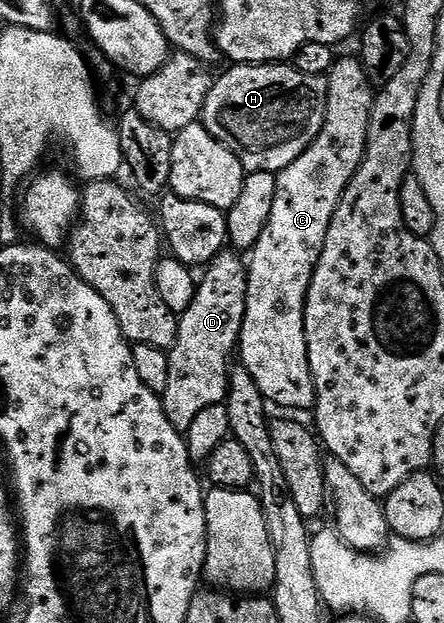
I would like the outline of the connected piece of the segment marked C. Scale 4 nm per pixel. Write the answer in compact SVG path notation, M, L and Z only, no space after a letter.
M338 57L334 61L333 66L329 69L327 75L329 80L329 91L327 92L327 112L325 113L325 123L319 132L319 136L312 144L307 147L299 157L294 160L287 168L283 168L277 174L277 187L275 188L275 204L271 204L271 216L267 220L267 224L263 228L263 236L259 236L259 240L253 245L253 249L247 258L247 269L249 271L249 283L247 284L247 304L245 305L245 315L243 316L243 328L241 329L241 341L239 343L239 362L247 368L247 372L251 372L251 377L255 379L255 384L259 384L259 392L263 392L266 403L282 406L282 411L293 412L296 406L316 407L317 393L313 387L313 377L309 371L309 353L307 352L307 340L305 339L305 301L307 300L307 292L309 285L313 279L315 268L319 264L319 256L323 244L327 240L327 228L331 224L331 220L335 216L335 208L339 204L339 200L343 196L343 192L347 188L347 184L351 184L351 180L355 176L355 172L359 168L359 164L365 155L367 148L367 124L371 116L371 108L373 107L374 87L371 85L368 76L365 74L365 68L361 65L356 57L341 58Z

